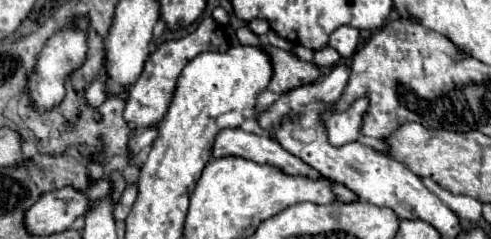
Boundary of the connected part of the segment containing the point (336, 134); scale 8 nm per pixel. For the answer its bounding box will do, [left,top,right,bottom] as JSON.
[326,97,368,145]

